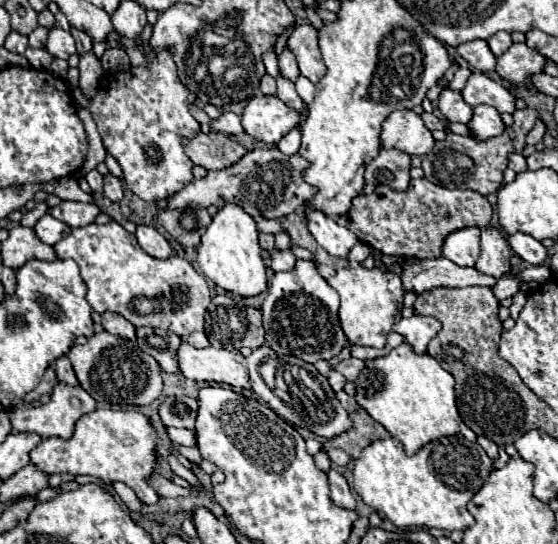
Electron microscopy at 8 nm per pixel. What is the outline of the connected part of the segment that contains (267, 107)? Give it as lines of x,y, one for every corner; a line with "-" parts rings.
254,96
242,114
244,130
260,142
278,144
292,128
302,124
302,116
276,96

